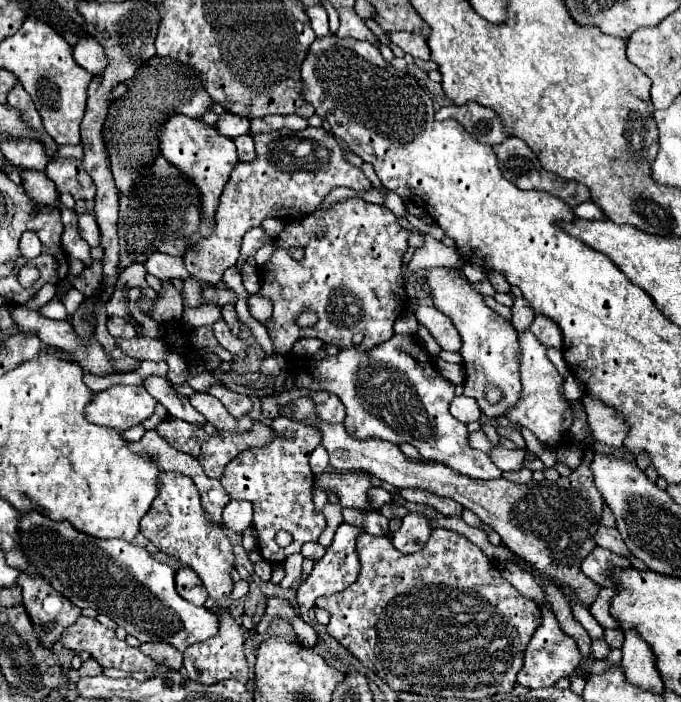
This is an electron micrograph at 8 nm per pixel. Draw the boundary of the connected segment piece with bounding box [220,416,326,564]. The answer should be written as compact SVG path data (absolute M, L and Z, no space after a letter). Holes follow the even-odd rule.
M278 416L270 426L274 432L294 430L294 440L274 438L270 444L260 448L248 448L240 456L236 456L224 470L220 482L232 500L248 500L254 508L252 528L258 532L258 550L264 560L278 564L284 562L290 554L298 554L306 542L316 542L322 530L326 528L326 518L322 512L314 508L312 488L314 476L308 466L310 452L320 444L320 428L312 428L310 424L300 424L298 420L290 420L288 416ZM278 530L286 530L292 534L292 544L286 548L278 548L274 536Z

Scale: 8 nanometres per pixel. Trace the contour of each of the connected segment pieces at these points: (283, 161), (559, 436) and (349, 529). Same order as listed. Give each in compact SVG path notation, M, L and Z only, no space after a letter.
M308 126L302 132L282 128L276 132L256 134L254 142L256 160L236 164L236 170L232 170L216 208L216 226L212 234L200 240L192 252L186 252L184 256L188 272L208 284L218 284L224 270L236 266L242 236L248 228L260 226L264 218L280 218L290 224L312 214L336 186L352 188L358 194L372 188L364 172L346 162L340 144L324 128Z
M530 330L520 334L520 346L522 346L522 366L520 366L522 394L520 394L520 400L516 402L516 406L508 408L506 418L510 422L518 422L520 426L528 428L540 442L546 442L552 448L556 448L562 444L564 438L568 442L568 432L562 426L564 412L568 408L568 400L562 394L564 380L558 370L554 368L554 364L548 360L546 348L540 344L540 340Z
M340 524L336 534L334 534L334 542L332 546L326 550L324 558L320 562L314 564L314 570L312 574L308 576L308 580L298 588L296 596L298 596L298 606L300 606L300 614L308 614L308 610L314 606L314 600L320 598L320 596L330 596L330 594L336 594L344 588L348 588L358 572L360 572L360 562L358 562L358 552L356 552L356 538L362 534L364 530L360 526L350 526L350 524Z

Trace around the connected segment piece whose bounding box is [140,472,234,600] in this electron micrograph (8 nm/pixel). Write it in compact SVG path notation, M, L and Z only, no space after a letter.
M162 472L158 478L158 494L140 522L140 532L164 554L174 556L182 564L190 566L208 590L208 598L226 600L232 590L230 570L234 568L234 552L224 528L212 524L204 508L200 506L198 488L190 478L176 472Z

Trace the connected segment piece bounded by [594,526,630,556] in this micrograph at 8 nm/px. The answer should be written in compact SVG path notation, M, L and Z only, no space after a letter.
M600 526L596 536L594 536L594 542L602 548L608 548L610 552L616 552L620 556L628 556L628 548L620 536L620 532L616 528L606 528L606 526Z

